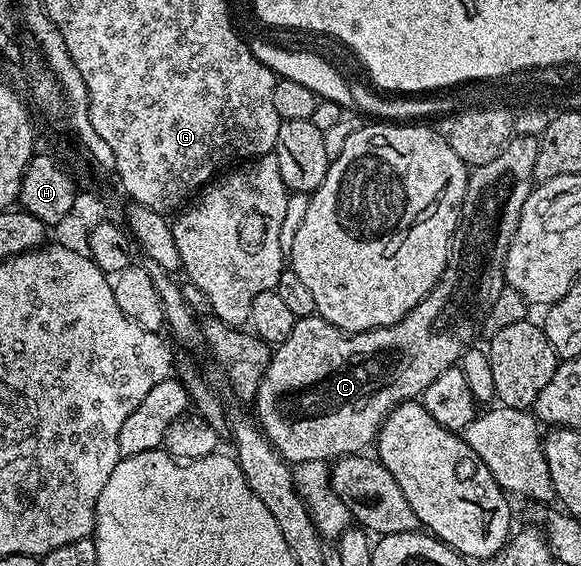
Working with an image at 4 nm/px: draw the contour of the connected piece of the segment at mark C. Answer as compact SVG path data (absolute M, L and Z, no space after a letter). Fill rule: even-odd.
M515 136L505 145L503 152L499 152L499 156L495 156L495 160L487 160L487 164L472 167L465 199L461 205L461 219L457 221L457 231L454 232L453 242L449 245L449 259L445 265L445 271L442 272L441 279L437 281L431 293L422 302L415 304L415 308L411 308L411 312L407 316L403 316L403 320L399 320L395 324L384 326L383 328L364 330L358 334L346 334L344 330L335 328L335 324L323 320L320 314L315 313L310 318L299 318L295 324L295 328L291 328L291 336L287 336L287 340L276 343L257 389L257 397L255 399L257 414L255 413L255 418L259 423L261 433L268 438L269 443L276 448L277 453L286 462L290 464L298 462L328 463L330 460L336 460L347 454L362 453L366 449L364 446L372 447L374 445L377 433L381 431L381 423L385 421L386 416L393 409L401 402L420 399L421 393L425 391L427 384L431 384L431 380L435 380L435 376L443 376L443 372L447 372L452 366L460 363L466 350L470 349L472 342L469 341L476 336L477 330L479 334L485 319L489 317L491 304L495 304L495 300L499 300L499 296L507 288L505 285L505 261L507 260L507 252L509 251L511 240L519 228L523 204L527 200L529 193L533 191L535 185L533 173L535 172L537 144L538 139L536 138Z

